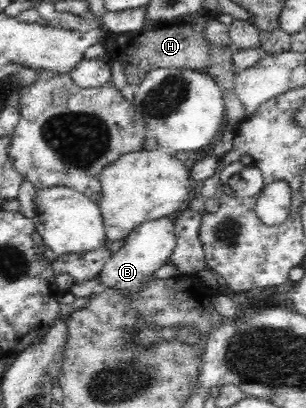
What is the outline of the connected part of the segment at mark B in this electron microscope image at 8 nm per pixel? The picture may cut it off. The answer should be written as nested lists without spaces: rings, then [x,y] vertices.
[[[164,217],[140,224],[126,237],[123,247],[102,267],[97,276],[101,281],[99,287],[114,290],[129,301],[139,297],[145,286],[156,280],[153,278],[153,273],[169,264],[169,258],[172,257],[173,250],[176,248],[174,217]]]

